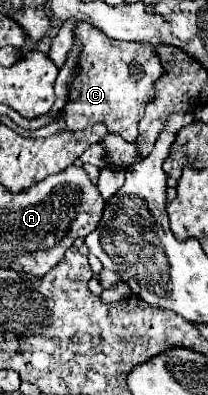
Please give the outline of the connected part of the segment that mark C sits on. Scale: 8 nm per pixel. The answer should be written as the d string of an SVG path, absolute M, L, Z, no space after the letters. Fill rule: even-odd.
M78 22L74 36L84 48L78 60L78 72L68 90L66 128L86 130L102 122L108 126L108 132L124 136L126 142L136 142L138 120L144 116L146 104L154 100L154 84L162 76L162 64L154 48L148 44L112 40L86 22Z

